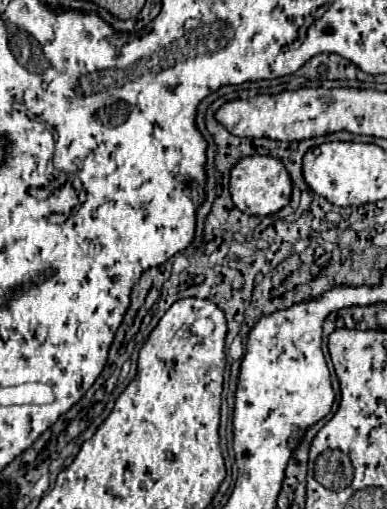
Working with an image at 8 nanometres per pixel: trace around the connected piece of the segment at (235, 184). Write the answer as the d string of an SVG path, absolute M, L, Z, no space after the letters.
M251 155L239 159L231 173L229 173L229 193L237 209L241 209L247 215L271 215L277 213L285 203L289 203L291 195L291 179L279 159L267 157L267 155Z

